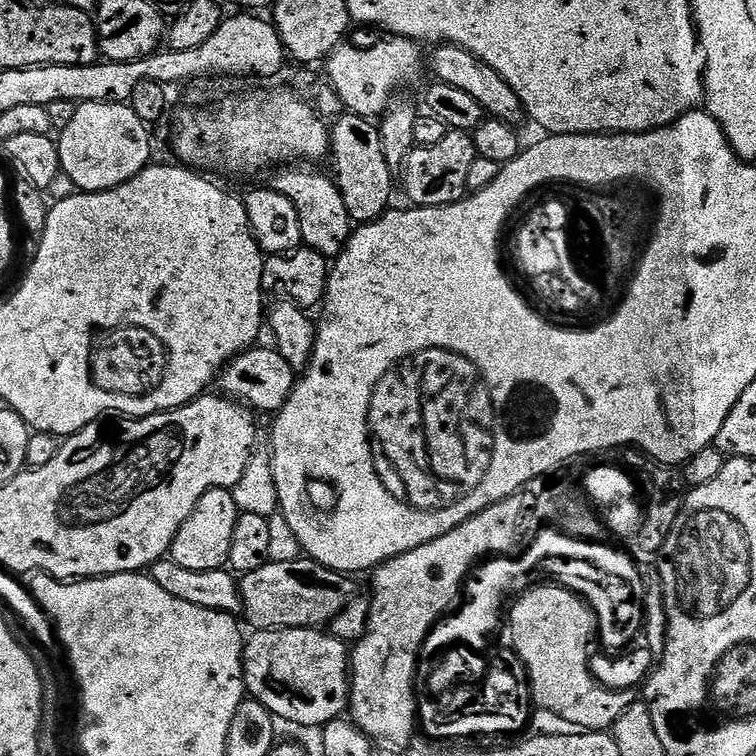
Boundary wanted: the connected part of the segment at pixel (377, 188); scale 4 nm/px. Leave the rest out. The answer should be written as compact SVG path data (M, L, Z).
M343 115L330 128L330 161L336 170L334 179L352 221L357 225L371 224L389 211L394 173L386 166L386 154L382 154L379 127L367 116Z

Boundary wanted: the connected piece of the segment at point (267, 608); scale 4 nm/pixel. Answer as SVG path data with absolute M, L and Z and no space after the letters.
M301 558L294 562L270 562L262 570L245 572L239 577L240 597L244 603L242 616L249 620L256 630L266 628L316 628L323 629L331 625L341 611L353 600L358 590L351 584L343 572L335 572L311 558Z

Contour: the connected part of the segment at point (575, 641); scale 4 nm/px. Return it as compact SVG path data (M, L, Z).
M556 582L544 583L528 588L511 605L512 617L506 620L506 628L512 631L511 647L528 672L535 707L553 712L573 729L607 732L622 714L626 714L631 704L637 703L637 693L632 690L612 691L592 676L588 654L588 639L594 636L592 609L583 595Z

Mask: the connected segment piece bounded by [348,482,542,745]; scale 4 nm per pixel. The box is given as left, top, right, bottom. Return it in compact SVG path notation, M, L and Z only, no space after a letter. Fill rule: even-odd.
M536 482L525 484L510 498L491 504L466 522L456 524L450 534L439 534L434 542L406 550L406 554L384 561L371 573L372 609L364 636L350 652L348 708L351 723L373 741L409 743L412 727L415 729L418 724L416 665L420 662L425 638L453 607L452 599L461 595L462 585L482 559L513 553L520 535L532 538L538 534L542 523L538 520L540 500L536 495L540 486Z

